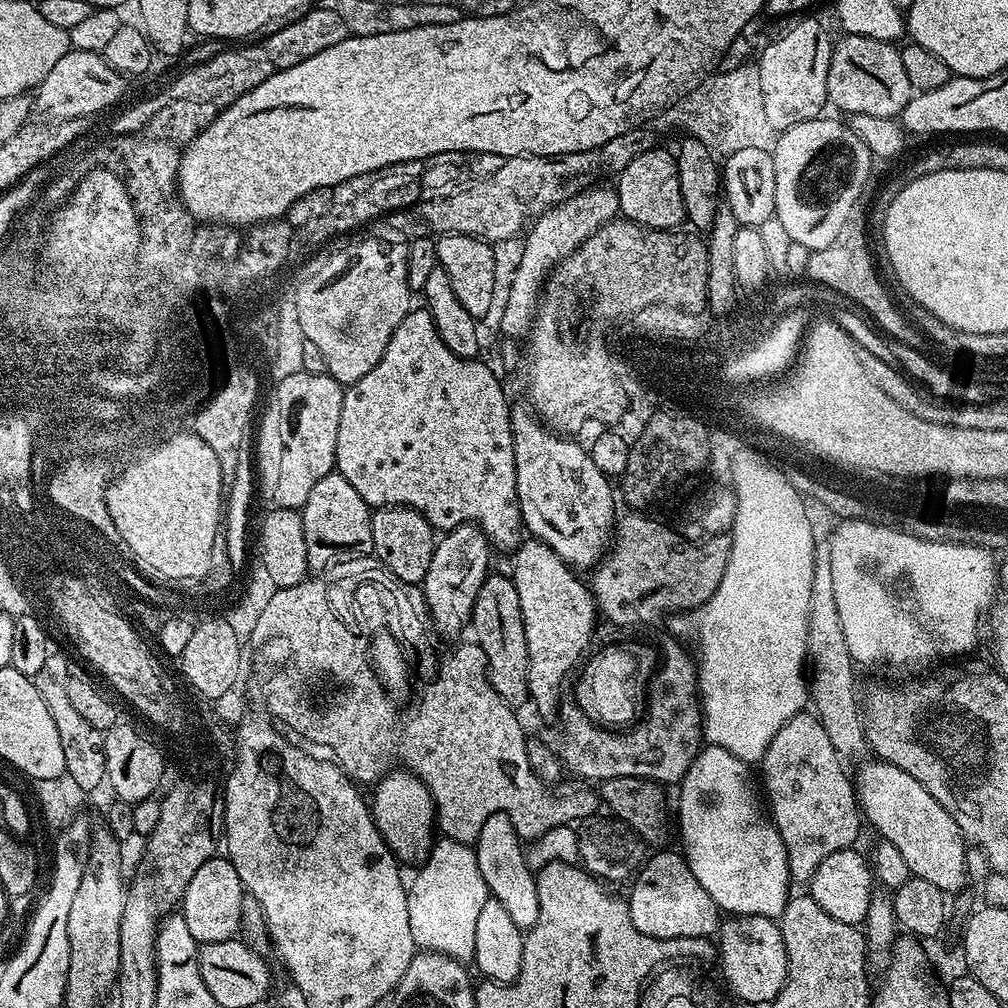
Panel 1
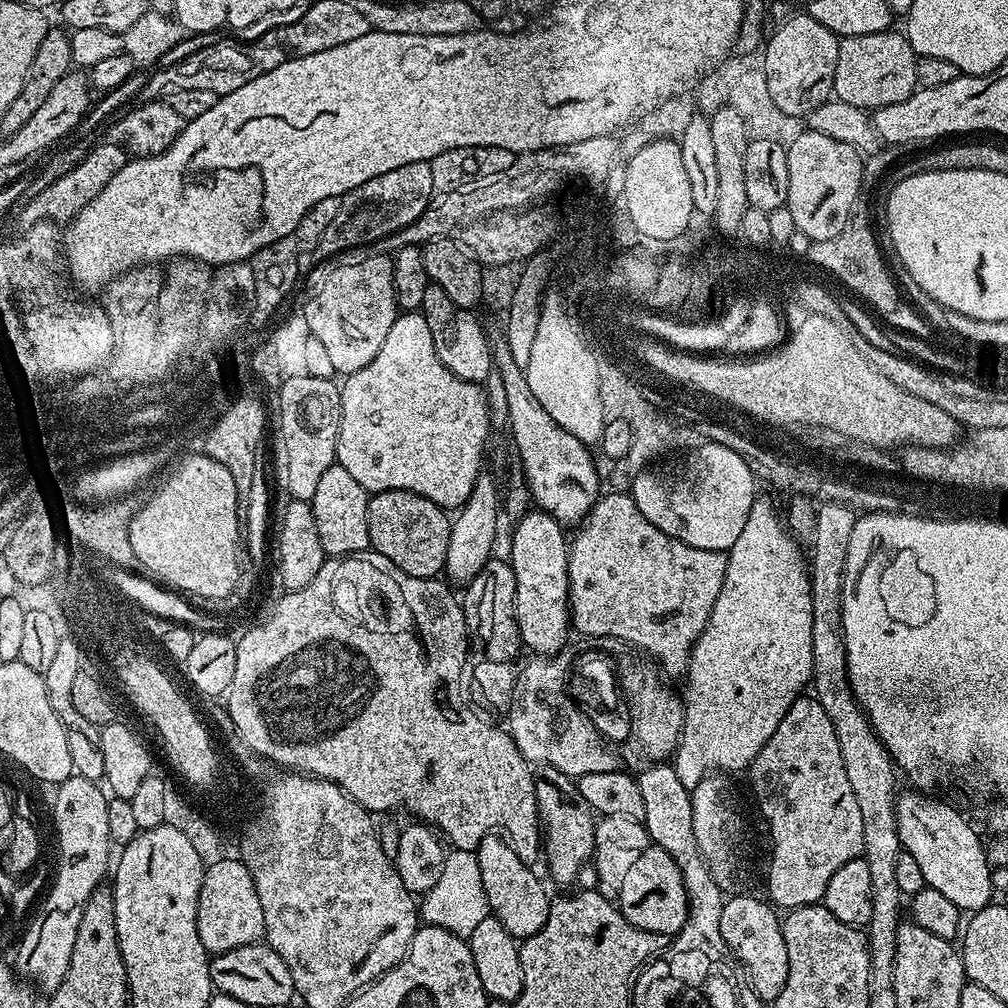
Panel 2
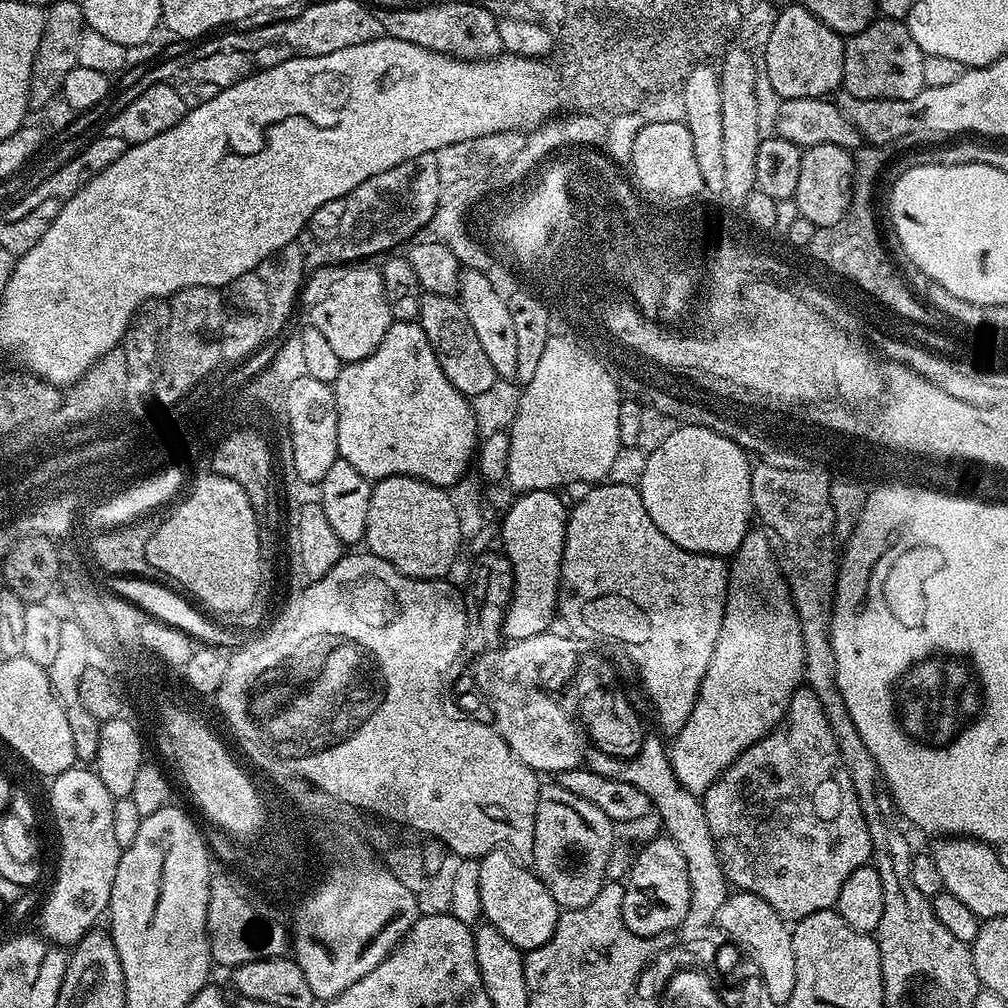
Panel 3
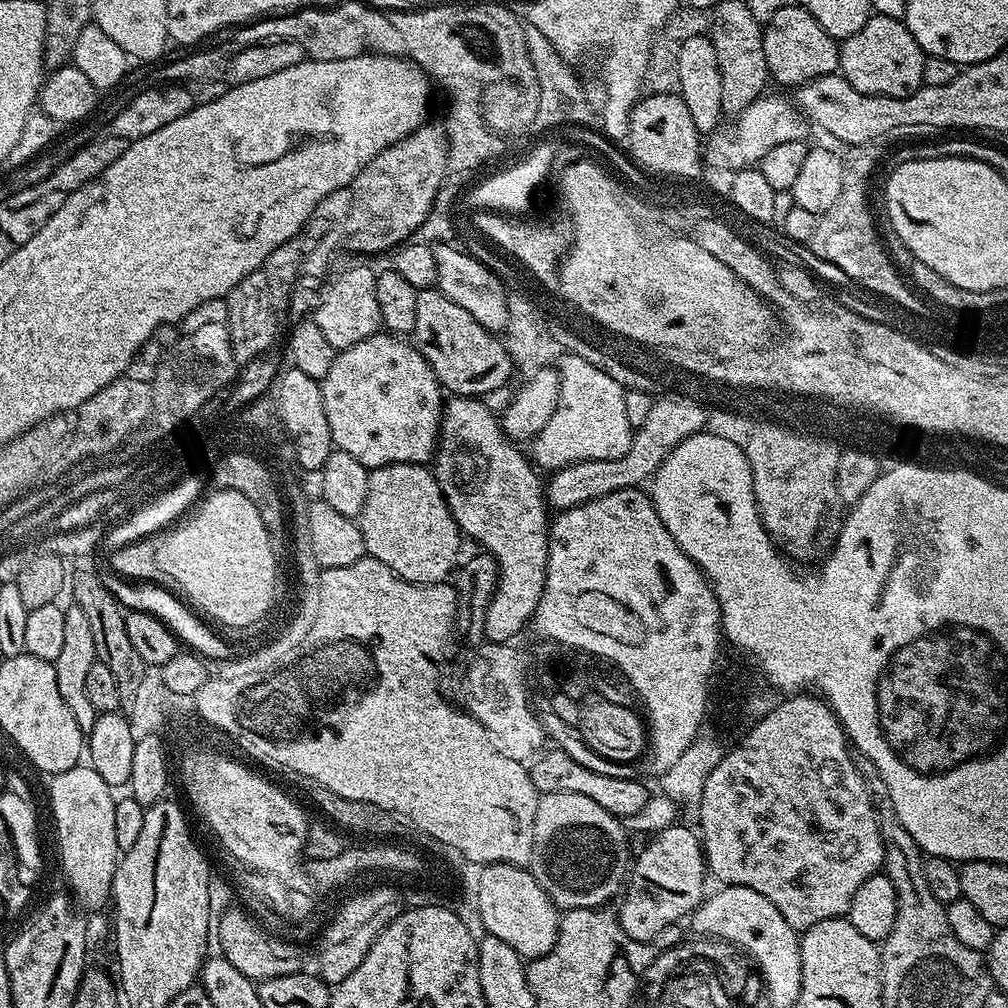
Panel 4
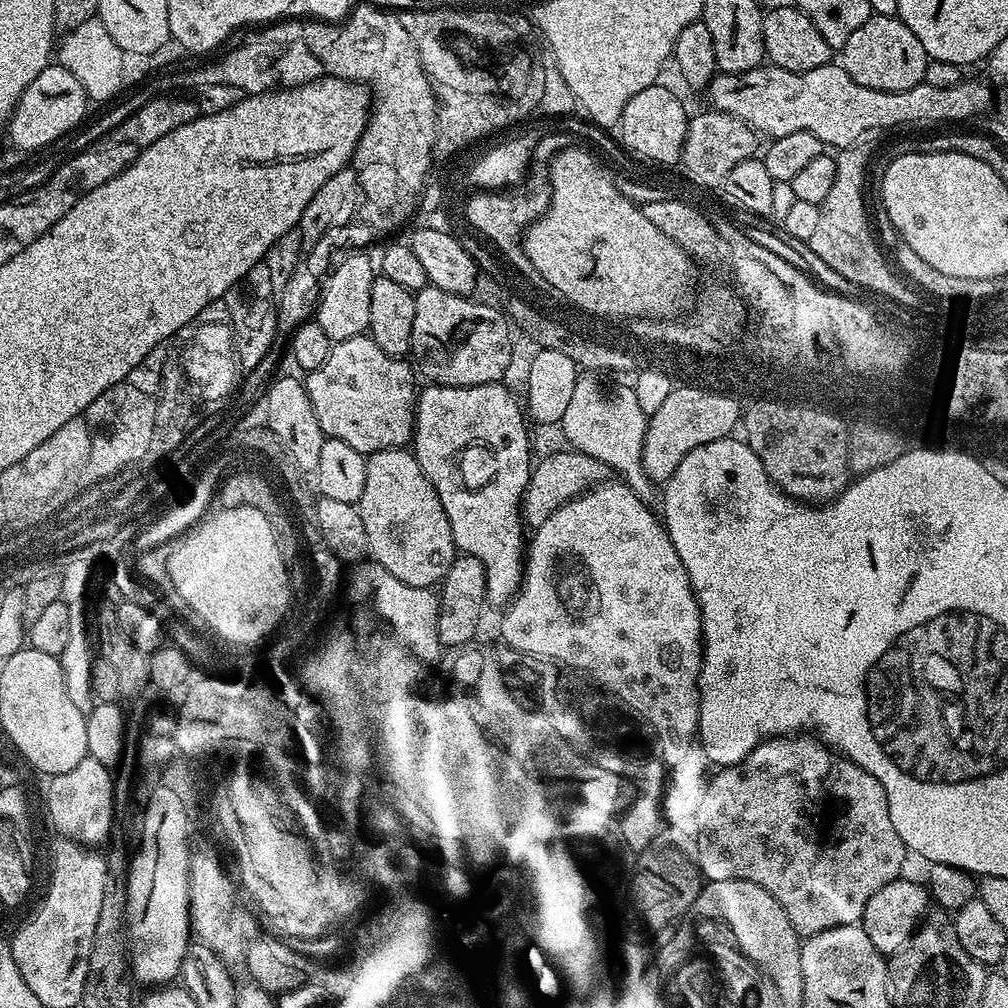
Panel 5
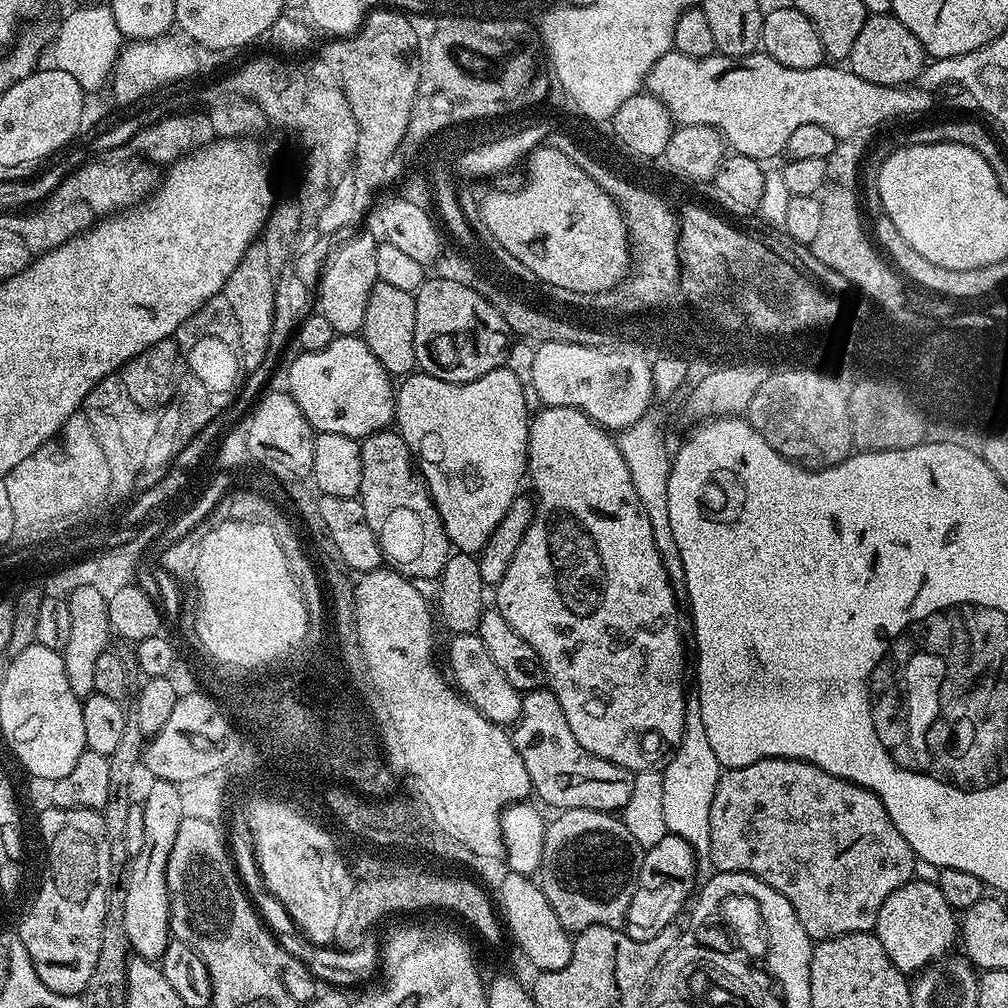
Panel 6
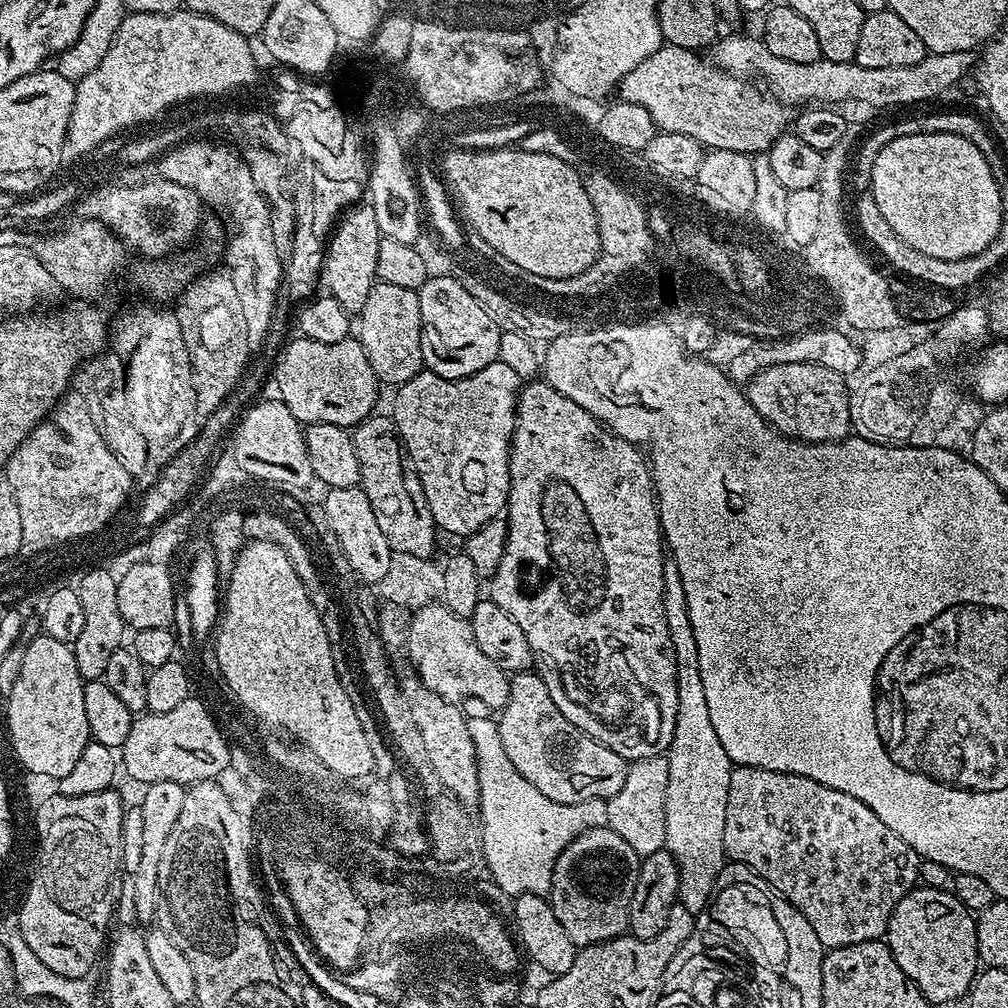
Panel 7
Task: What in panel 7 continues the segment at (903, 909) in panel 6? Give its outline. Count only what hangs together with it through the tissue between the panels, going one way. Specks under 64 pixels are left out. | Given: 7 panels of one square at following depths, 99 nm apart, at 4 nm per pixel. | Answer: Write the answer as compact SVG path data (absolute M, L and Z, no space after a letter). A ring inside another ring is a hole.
M917 886L905 894L902 902L894 906L890 914L886 943L890 954L894 954L894 962L913 980L918 990L933 1005L948 1004L951 1000L967 997L976 973L982 961L978 954L978 938L976 937L976 916L968 911L951 891L940 888L923 888Z

